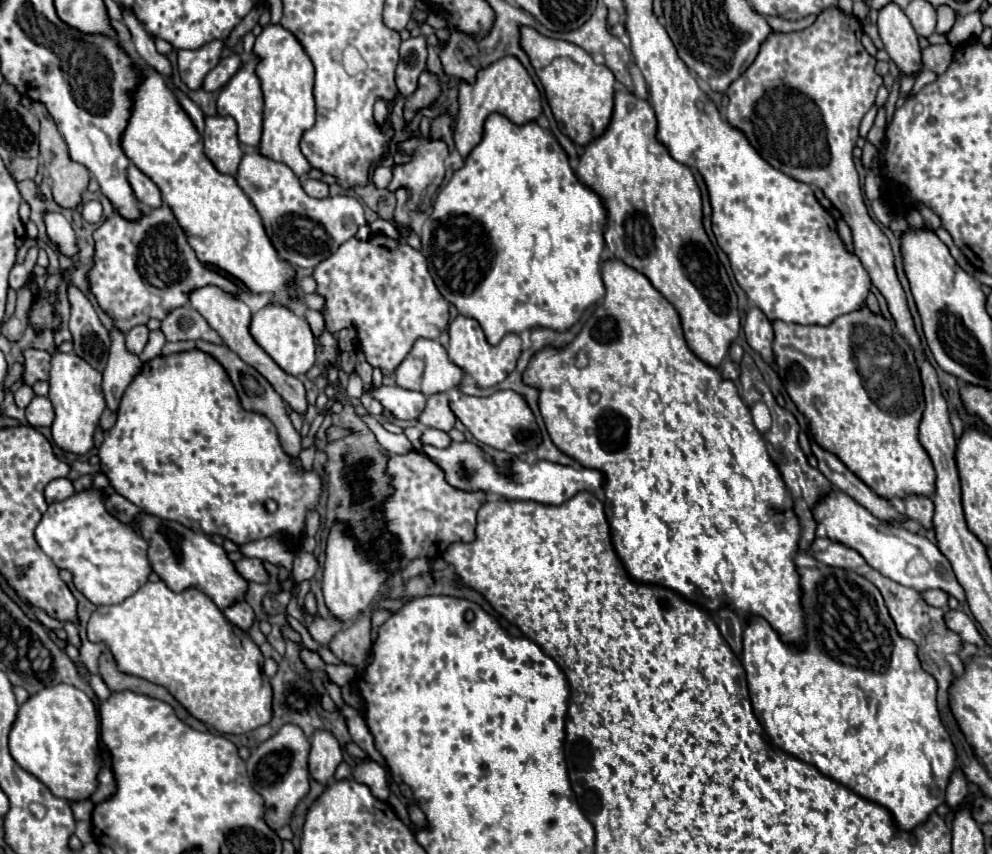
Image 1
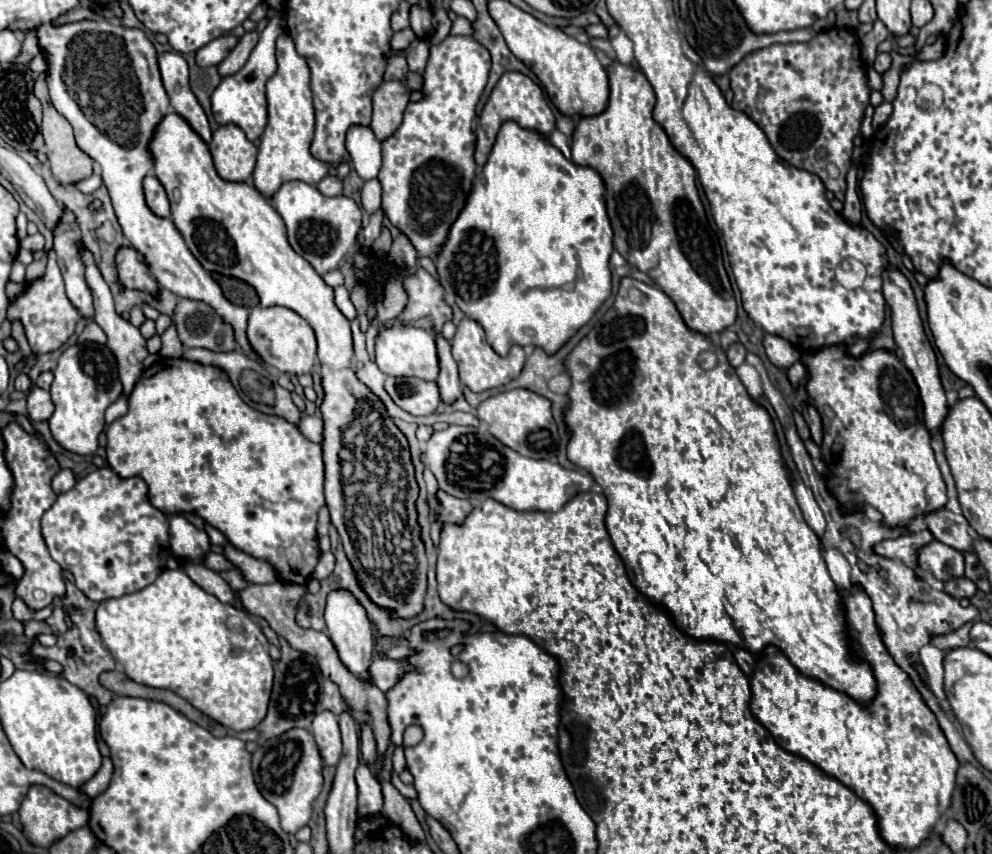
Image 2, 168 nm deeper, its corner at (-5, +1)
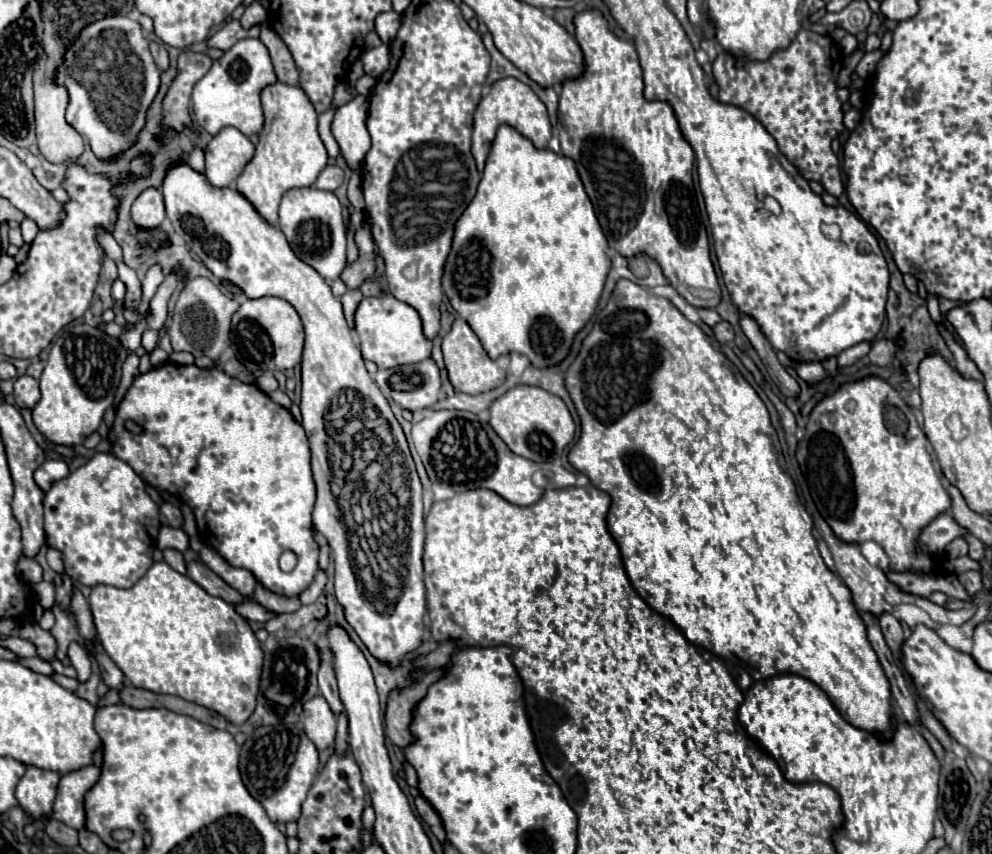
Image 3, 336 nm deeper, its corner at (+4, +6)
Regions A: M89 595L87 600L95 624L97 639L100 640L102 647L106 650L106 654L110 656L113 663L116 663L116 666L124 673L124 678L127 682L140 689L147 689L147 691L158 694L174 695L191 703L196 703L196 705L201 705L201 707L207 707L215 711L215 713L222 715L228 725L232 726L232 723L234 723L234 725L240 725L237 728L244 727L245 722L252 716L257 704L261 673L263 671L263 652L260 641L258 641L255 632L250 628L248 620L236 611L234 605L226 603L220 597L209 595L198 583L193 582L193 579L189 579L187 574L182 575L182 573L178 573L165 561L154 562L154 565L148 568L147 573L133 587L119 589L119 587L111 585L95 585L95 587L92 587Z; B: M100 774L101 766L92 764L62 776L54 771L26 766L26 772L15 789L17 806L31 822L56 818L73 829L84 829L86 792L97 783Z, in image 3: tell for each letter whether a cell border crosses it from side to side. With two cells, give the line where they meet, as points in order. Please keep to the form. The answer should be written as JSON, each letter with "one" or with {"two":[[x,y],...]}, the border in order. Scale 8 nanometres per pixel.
{"A":"one","B":{"two":[[61,776],[58,779],[56,795],[52,806],[53,817]]}}

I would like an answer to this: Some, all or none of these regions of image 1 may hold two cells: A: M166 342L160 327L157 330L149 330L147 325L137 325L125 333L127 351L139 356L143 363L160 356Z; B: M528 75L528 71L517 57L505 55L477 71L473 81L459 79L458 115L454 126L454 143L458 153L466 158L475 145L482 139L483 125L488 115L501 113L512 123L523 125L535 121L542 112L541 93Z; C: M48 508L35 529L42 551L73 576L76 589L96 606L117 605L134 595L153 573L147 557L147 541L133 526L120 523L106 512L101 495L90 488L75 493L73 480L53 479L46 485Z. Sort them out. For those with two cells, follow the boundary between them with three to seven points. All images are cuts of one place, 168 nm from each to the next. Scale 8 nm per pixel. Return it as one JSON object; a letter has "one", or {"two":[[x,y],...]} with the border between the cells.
{"A":{"two":[[149,330],[147,340],[139,355]]},"B":"one","C":{"two":[[75,493],[62,500],[51,502],[48,505]]}}

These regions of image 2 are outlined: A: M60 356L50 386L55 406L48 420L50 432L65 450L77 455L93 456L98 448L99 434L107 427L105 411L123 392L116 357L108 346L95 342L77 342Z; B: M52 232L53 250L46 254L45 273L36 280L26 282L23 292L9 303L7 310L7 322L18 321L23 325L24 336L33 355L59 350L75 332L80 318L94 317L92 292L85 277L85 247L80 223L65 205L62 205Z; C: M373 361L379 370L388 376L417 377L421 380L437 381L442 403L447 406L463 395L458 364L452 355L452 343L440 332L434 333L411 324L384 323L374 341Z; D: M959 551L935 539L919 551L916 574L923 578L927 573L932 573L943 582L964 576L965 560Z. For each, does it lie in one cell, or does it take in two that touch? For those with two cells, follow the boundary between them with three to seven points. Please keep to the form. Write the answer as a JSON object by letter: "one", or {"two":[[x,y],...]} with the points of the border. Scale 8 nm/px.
{"A":"one","B":{"two":[[54,248],[66,296],[82,316]]},"C":{"two":[[434,333],[433,338],[438,363],[436,380]]},"D":"one"}

